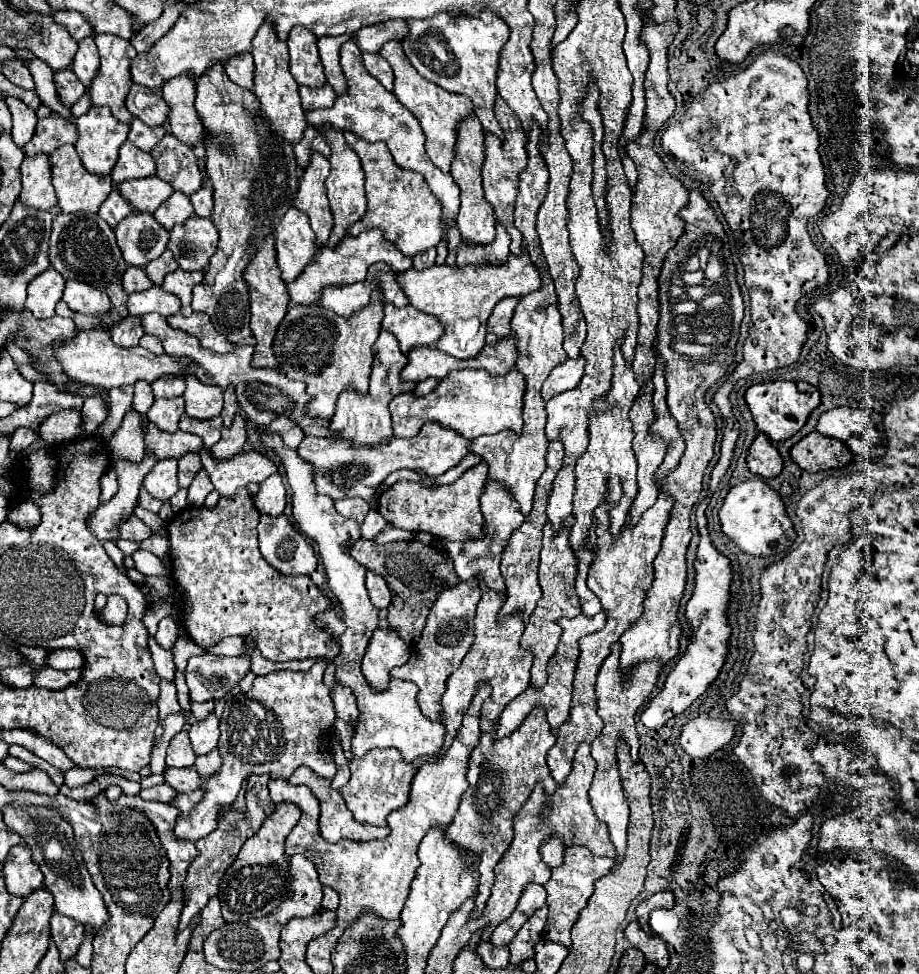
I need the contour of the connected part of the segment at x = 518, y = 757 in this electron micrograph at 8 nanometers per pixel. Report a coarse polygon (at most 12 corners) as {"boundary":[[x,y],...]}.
{"boundary":[[543,706],[515,734],[483,732],[467,766],[469,788],[447,828],[481,852],[481,914],[513,818],[547,768],[555,736]]}

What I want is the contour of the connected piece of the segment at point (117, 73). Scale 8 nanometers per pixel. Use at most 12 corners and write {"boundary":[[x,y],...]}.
{"boundary":[[95,34],[101,68],[89,90],[93,106],[125,108],[137,52],[129,40]]}

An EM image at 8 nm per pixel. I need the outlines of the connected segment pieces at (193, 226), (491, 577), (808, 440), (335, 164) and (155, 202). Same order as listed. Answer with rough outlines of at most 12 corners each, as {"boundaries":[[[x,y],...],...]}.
{"boundaries":[[[193,216],[177,224],[167,248],[183,270],[205,270],[217,228]],[[487,480],[483,540],[435,538],[451,554],[463,582],[481,572],[505,592],[499,570],[507,538],[523,524],[519,504],[497,480]],[[811,432],[791,448],[805,472],[847,466],[839,440]],[[321,124],[331,148],[325,180],[335,218],[329,246],[365,214],[363,168],[343,132]],[[155,176],[121,182],[117,190],[141,214],[173,194]]]}

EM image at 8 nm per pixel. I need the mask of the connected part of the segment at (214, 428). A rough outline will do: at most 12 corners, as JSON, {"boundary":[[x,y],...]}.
{"boundary":[[183,416],[179,428],[201,436],[211,448],[221,438],[219,416],[199,422]]}

